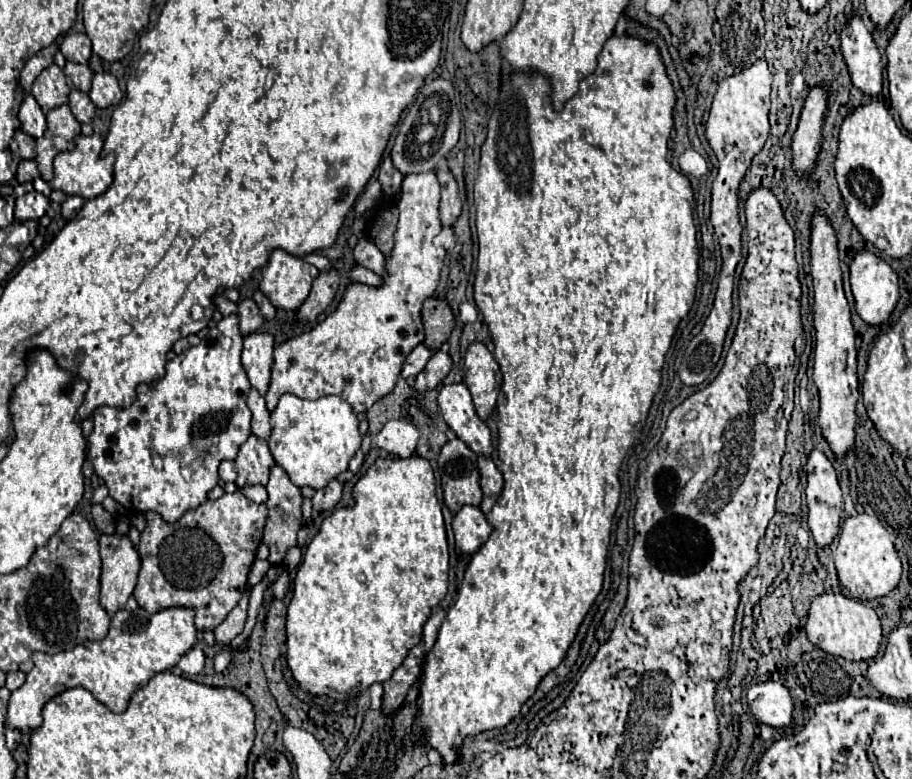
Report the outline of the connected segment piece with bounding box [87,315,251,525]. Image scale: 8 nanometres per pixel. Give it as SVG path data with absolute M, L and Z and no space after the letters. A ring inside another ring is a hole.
M229 315L223 317L217 327L213 329L211 337L205 337L197 347L187 349L185 353L177 355L177 359L173 359L171 363L165 365L165 377L159 383L153 385L141 385L137 389L137 399L125 407L125 409L117 409L117 407L109 407L109 405L101 405L99 409L95 409L93 413L93 431L89 435L89 451L87 451L87 459L93 463L95 473L105 481L105 487L109 489L109 497L113 497L121 507L125 507L127 511L139 511L139 513L159 513L163 517L165 523L175 525L187 511L197 509L199 505L203 505L207 501L207 493L217 485L219 475L217 475L217 467L221 461L225 459L235 459L239 447L247 441L247 437L251 435L251 411L247 407L247 395L251 391L249 379L245 375L245 369L241 367L241 347L243 347L243 335L237 327L237 315ZM187 379L195 379L193 385L187 383Z

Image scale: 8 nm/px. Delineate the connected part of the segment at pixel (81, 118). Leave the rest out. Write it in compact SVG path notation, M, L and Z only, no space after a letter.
M73 89L69 95L69 107L79 123L91 123L91 119L95 117L95 111L97 111L97 107L89 99L89 95L83 91L77 91L77 89Z

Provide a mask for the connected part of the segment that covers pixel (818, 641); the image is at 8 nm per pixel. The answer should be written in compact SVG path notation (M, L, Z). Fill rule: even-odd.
M841 593L819 595L811 601L807 613L807 637L809 641L829 655L843 657L849 661L869 661L877 655L881 645L881 623L873 607L861 601L853 601Z

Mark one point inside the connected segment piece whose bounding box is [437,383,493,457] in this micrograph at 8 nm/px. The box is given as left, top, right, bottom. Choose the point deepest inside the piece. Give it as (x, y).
(455, 403)

